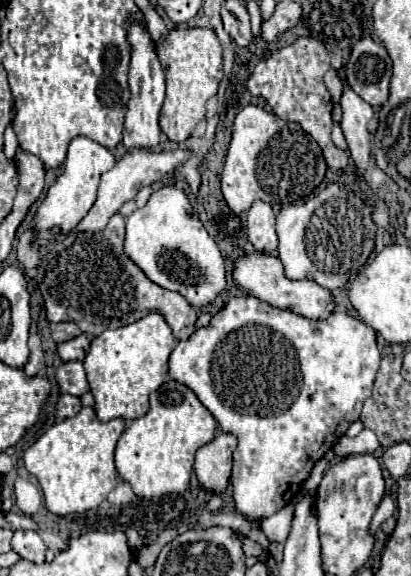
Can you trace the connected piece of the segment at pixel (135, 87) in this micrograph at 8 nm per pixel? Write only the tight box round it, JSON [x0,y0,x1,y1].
[123,23,165,149]

